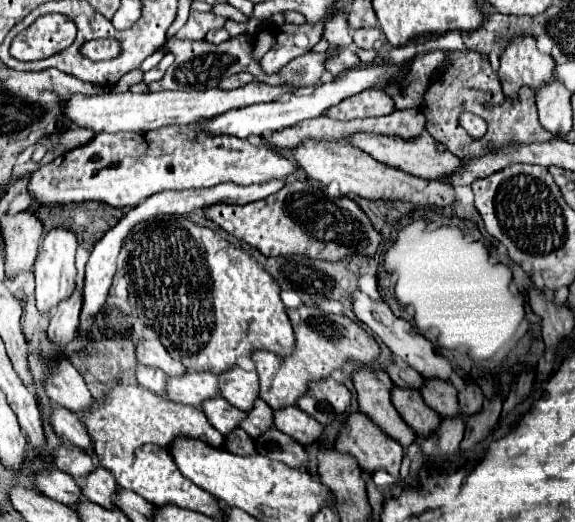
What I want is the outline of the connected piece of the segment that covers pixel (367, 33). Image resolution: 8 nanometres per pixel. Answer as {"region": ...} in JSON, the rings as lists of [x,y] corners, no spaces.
{"region":[[[360,28],[360,30],[354,30],[352,32],[352,38],[354,38],[354,44],[362,50],[372,50],[374,48],[374,42],[378,40],[380,36],[380,30],[378,28]]]}

